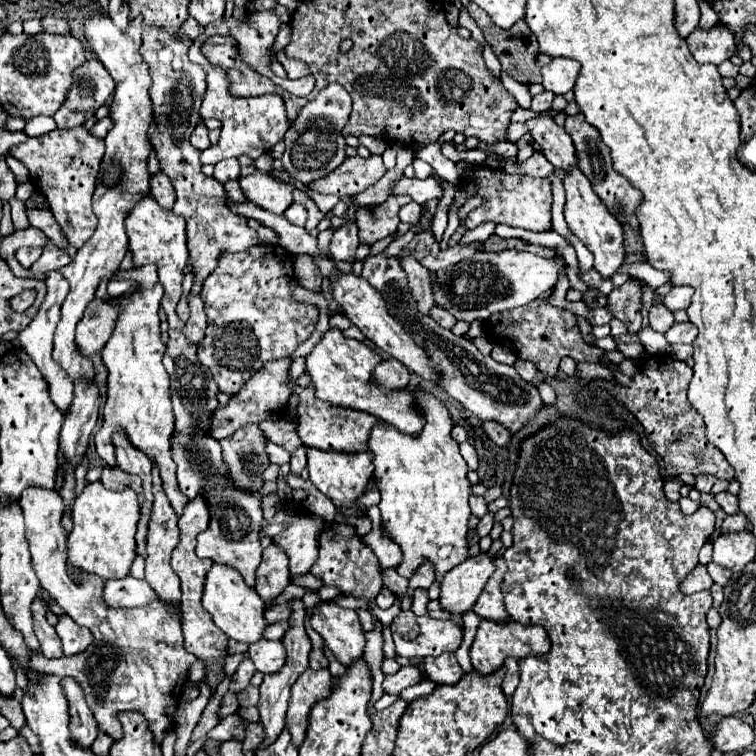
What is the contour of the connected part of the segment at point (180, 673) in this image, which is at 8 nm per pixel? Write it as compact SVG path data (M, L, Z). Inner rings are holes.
M30 487L22 493L20 507L26 519L26 539L30 543L32 567L42 589L46 589L78 625L88 627L94 635L90 649L74 657L60 659L46 659L38 653L30 659L30 667L58 677L74 677L84 689L86 703L92 709L98 729L114 741L122 739L118 715L126 711L140 711L148 721L148 729L154 733L154 743L162 745L166 731L174 729L174 711L186 683L188 667L196 661L196 657L186 659L180 615L172 613L170 607L160 601L132 609L110 609L108 605L102 605L102 597L98 597L98 593L102 591L104 581L100 577L82 575L82 583L78 585L68 575L68 533L60 523L66 511L64 499L56 491Z

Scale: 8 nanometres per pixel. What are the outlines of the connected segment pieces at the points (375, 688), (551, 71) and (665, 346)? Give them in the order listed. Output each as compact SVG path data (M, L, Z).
M376 619L374 621L376 629L370 631L366 637L368 637L368 643L366 643L366 653L364 653L364 659L372 671L372 677L374 677L374 685L372 685L372 703L378 701L382 697L382 681L384 681L384 673L382 673L382 659L384 659L384 653L382 653L382 633L380 633L380 621Z
M554 57L546 67L542 67L542 85L546 91L564 95L572 91L578 73L580 73L578 61Z
M644 327L644 329L640 329L638 333L638 339L640 339L640 343L644 345L644 349L650 353L650 355L654 355L654 353L670 353L670 343L664 339L664 335L662 333L658 333L658 331L654 331L652 327Z

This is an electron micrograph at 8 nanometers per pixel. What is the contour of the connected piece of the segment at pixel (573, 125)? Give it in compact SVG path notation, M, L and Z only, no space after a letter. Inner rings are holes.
M582 113L570 115L566 117L566 125L564 125L566 133L572 137L574 147L576 147L576 155L578 155L578 163L580 163L580 171L588 177L588 181L592 183L594 191L598 193L598 197L608 205L608 209L616 215L618 207L624 209L626 217L630 217L630 221L634 221L634 229L638 229L638 219L634 217L634 209L638 207L638 201L642 199L640 191L636 187L630 185L630 181L626 177L622 177L620 173L614 171L612 167L612 157L610 157L610 149L608 145L604 145L604 141L600 139L600 133L596 127L592 127L586 117Z

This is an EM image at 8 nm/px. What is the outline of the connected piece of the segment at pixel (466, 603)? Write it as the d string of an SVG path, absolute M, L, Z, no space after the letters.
M478 553L476 557L468 557L464 563L456 565L454 569L450 569L444 575L442 585L440 585L440 589L442 589L442 593L440 593L440 605L442 605L442 609L450 611L452 617L460 617L464 611L472 609L474 603L476 603L476 599L480 597L486 581L494 573L494 563L492 561L494 561L494 557L490 553Z

